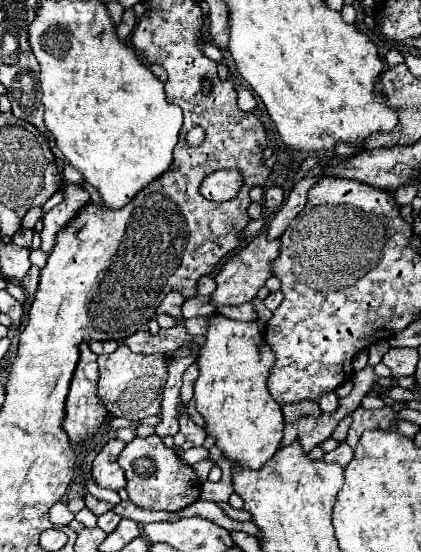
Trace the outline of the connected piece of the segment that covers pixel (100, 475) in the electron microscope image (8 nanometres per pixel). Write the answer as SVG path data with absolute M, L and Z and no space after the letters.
M112 439L104 445L104 449L94 457L92 461L92 475L96 479L96 483L100 487L106 489L124 489L126 487L126 479L124 479L124 471L120 469L120 465L116 463L120 451L124 449L124 441L120 439Z

